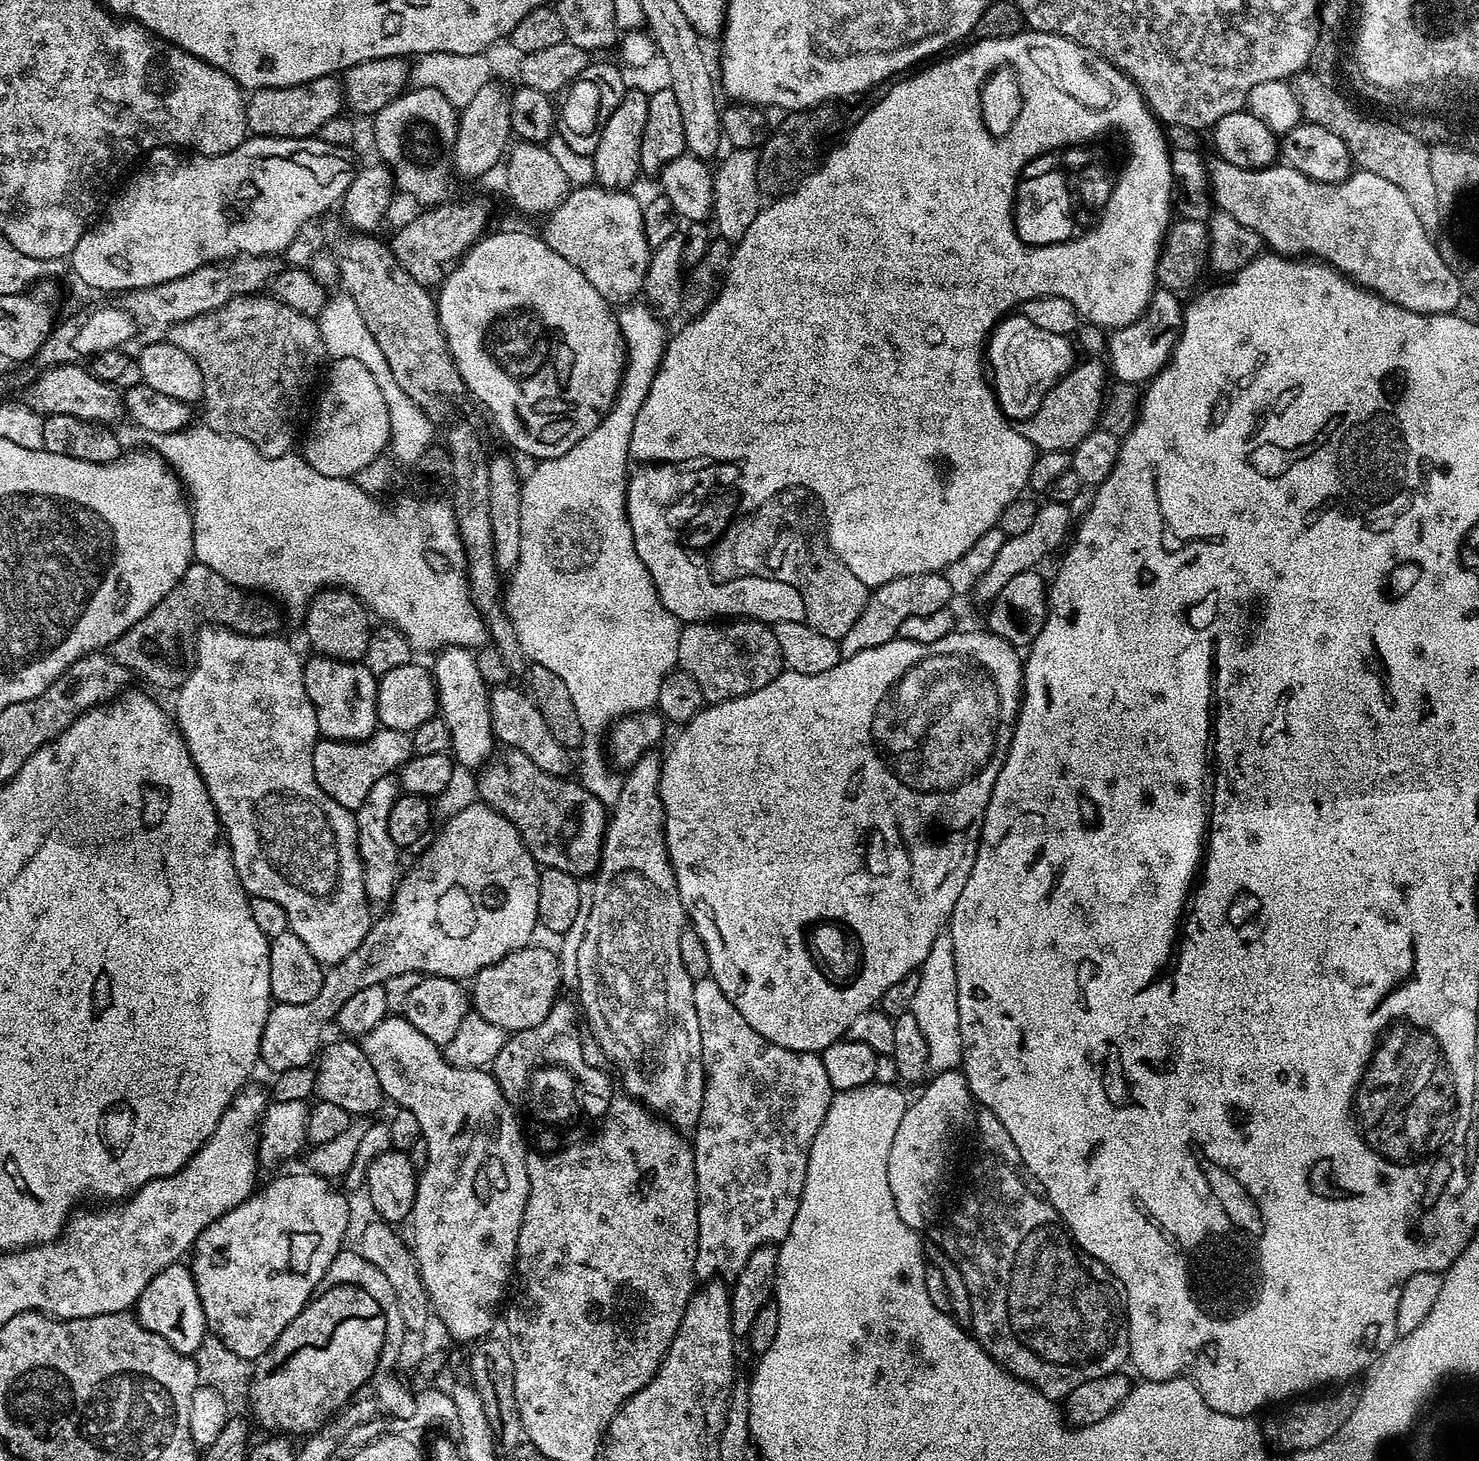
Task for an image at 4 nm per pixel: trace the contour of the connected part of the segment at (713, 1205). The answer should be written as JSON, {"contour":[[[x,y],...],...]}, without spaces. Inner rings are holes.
{"contour":[[[707,978],[694,983],[694,1010],[698,1014],[698,1034],[702,1034],[702,1066],[704,1067],[704,1097],[702,1098],[702,1114],[695,1129],[696,1140],[691,1141],[694,1154],[694,1174],[698,1190],[698,1246],[696,1247],[696,1275],[701,1281],[707,1282],[713,1278],[735,1278],[750,1256],[764,1245],[779,1245],[781,1240],[790,1234],[790,1226],[794,1222],[794,1214],[798,1214],[798,1206],[802,1198],[802,1190],[806,1182],[806,1166],[810,1146],[822,1130],[822,1122],[826,1118],[826,1110],[830,1110],[833,1098],[830,1078],[826,1078],[826,1066],[822,1066],[819,1055],[814,1052],[795,1052],[786,1050],[758,1034],[738,1010],[722,994],[718,982]]]}

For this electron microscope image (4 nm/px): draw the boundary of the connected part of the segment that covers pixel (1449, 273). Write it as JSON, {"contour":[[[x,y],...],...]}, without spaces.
{"contour":[[[1212,158],[1207,161],[1208,179],[1210,181],[1210,196],[1214,201],[1215,207],[1221,212],[1230,214],[1238,222],[1242,222],[1242,226],[1250,226],[1250,230],[1254,230],[1260,235],[1261,241],[1265,245],[1268,244],[1273,253],[1289,258],[1315,258],[1320,262],[1327,262],[1333,268],[1342,273],[1343,276],[1353,280],[1355,284],[1361,288],[1367,288],[1370,292],[1375,292],[1383,300],[1389,300],[1392,304],[1402,306],[1411,312],[1423,312],[1425,314],[1450,314],[1460,302],[1462,297],[1462,285],[1459,278],[1453,272],[1447,262],[1440,255],[1440,249],[1436,244],[1432,245],[1433,237],[1424,229],[1422,222],[1418,222],[1418,214],[1414,214],[1414,209],[1410,206],[1410,201],[1406,198],[1406,194],[1402,194],[1402,190],[1398,190],[1398,186],[1394,186],[1394,182],[1386,182],[1386,178],[1378,178],[1378,174],[1370,174],[1359,170],[1353,171],[1344,181],[1338,181],[1336,184],[1327,184],[1322,181],[1314,181],[1306,174],[1299,173],[1298,170],[1289,166],[1273,166],[1271,168],[1243,168],[1242,166],[1234,166],[1234,162],[1226,162],[1219,158]]]}

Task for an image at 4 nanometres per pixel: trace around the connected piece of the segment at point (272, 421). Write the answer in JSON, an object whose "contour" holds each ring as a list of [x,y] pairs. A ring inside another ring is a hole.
{"contour":[[[249,294],[247,296],[233,296],[226,306],[222,306],[213,312],[204,312],[200,316],[195,316],[189,320],[183,320],[181,324],[174,324],[168,329],[166,337],[167,343],[178,346],[178,350],[186,350],[194,362],[198,362],[198,370],[202,370],[202,382],[204,383],[204,394],[202,405],[204,404],[204,416],[208,427],[234,438],[246,438],[256,447],[263,456],[286,456],[293,451],[292,443],[297,443],[296,423],[300,420],[300,411],[304,408],[304,399],[308,396],[308,387],[312,384],[312,371],[320,364],[320,359],[325,359],[326,353],[319,323],[313,317],[302,314],[290,306],[286,306],[282,301],[276,299],[271,294]]]}

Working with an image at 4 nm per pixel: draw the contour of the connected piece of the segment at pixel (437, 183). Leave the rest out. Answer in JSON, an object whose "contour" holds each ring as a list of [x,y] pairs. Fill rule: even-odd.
{"contour":[[[413,87],[376,113],[374,121],[379,159],[392,172],[395,187],[416,196],[420,206],[445,203],[454,181],[452,151],[458,121],[451,102],[433,88]]]}

